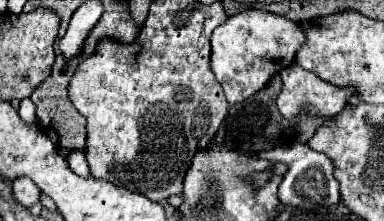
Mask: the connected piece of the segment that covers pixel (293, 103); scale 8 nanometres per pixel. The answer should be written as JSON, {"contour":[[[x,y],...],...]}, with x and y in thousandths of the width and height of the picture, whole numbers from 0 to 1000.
{"contour":[[[773,285],[737,312],[732,357],[737,357],[737,403],[732,403],[727,439],[721,439],[721,493],[742,538],[763,538],[763,529],[784,520],[799,484],[805,484],[799,511],[810,511],[815,529],[867,529],[872,511],[893,502],[909,439],[924,430],[919,403],[883,403],[883,394],[862,385],[862,376],[846,376],[831,348],[820,348],[810,321],[784,312]]]}

